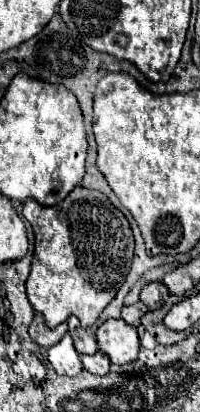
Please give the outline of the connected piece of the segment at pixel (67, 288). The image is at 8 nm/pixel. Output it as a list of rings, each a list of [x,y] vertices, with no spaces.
[[[77,186],[59,206],[43,206],[29,198],[23,204],[23,216],[31,222],[35,234],[35,254],[31,260],[31,274],[27,278],[27,298],[33,310],[43,312],[45,324],[49,328],[59,326],[71,314],[79,318],[83,328],[93,326],[99,314],[105,310],[107,302],[115,298],[119,286],[125,282],[125,276],[131,270],[135,240],[127,218],[113,204],[101,202],[99,192],[83,186]]]

